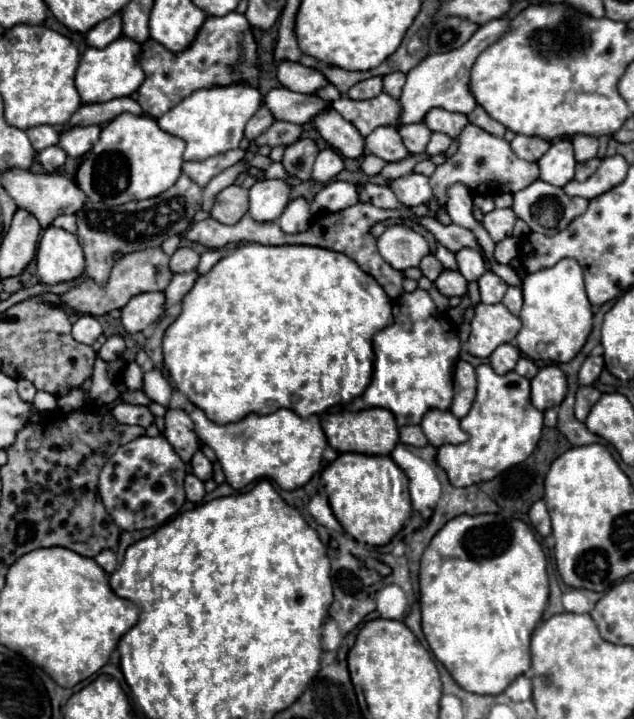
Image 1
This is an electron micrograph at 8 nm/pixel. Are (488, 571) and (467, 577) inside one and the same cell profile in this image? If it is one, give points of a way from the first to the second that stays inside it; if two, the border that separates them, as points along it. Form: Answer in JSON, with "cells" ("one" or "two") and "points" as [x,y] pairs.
{"cells":"one","points":[[478,578]]}

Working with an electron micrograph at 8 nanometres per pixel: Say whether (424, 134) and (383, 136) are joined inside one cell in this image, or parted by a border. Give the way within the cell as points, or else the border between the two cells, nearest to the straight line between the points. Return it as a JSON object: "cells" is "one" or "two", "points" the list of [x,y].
{"cells":"two","points":[[398,128],[398,133],[400,133],[400,137],[403,139],[406,149],[408,149],[408,151],[410,151],[411,154]]}

